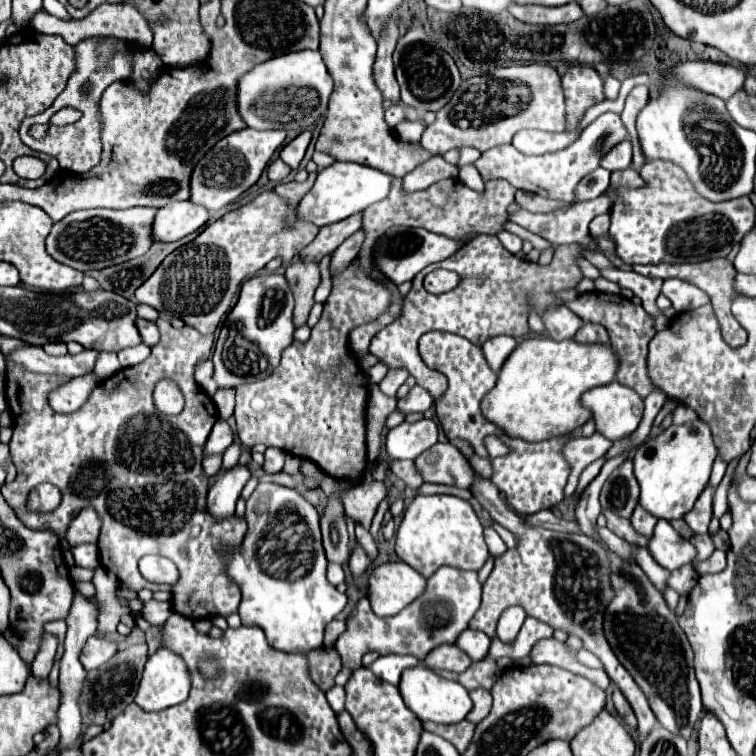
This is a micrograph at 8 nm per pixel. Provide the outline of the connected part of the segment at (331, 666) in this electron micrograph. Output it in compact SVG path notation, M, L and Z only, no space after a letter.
M321 648L321 650L311 650L307 654L309 660L309 674L311 680L323 690L327 692L329 688L335 686L333 678L337 676L337 672L341 670L341 660L337 658L337 652L333 648Z

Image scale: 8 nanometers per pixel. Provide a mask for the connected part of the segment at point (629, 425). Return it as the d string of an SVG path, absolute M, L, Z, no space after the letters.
M619 382L585 392L581 402L593 410L597 432L613 442L631 436L643 418L643 398Z

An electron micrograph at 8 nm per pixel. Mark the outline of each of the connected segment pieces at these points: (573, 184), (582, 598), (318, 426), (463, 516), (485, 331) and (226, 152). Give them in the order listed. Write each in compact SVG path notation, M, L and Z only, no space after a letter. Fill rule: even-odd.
M605 112L597 120L593 120L571 146L567 146L559 152L551 152L551 154L543 154L543 156L525 156L525 154L517 152L511 144L507 144L507 146L495 146L495 148L483 152L475 164L491 164L491 168L489 166L481 168L483 176L485 176L483 170L487 170L487 174L491 178L503 178L511 186L521 188L525 192L533 192L543 198L563 200L565 204L573 204L575 188L577 188L579 180L585 174L593 172L599 166L605 152L609 152L613 146L617 146L625 138L627 138L627 128L621 122L621 116L615 112Z
M479 474L473 488L473 496L483 504L485 510L489 510L495 522L517 534L521 546L517 550L507 550L503 556L495 558L495 568L483 584L481 608L475 612L473 620L469 622L469 628L481 630L489 638L495 638L495 628L501 612L505 612L509 606L521 606L527 612L527 616L579 636L583 640L583 646L603 662L609 678L621 688L621 692L633 706L639 722L637 734L639 738L645 738L657 726L657 718L651 712L645 694L633 682L633 678L621 666L621 662L617 662L617 656L613 654L611 646L605 642L603 636L603 610L609 604L609 598L613 598L605 552L583 534L565 534L545 528L523 526L523 518L515 514L505 504L499 490Z
M349 266L343 274L335 276L333 278L333 290L325 302L325 308L323 308L323 314L321 314L321 320L319 324L311 330L311 338L309 342L301 344L297 340L293 340L293 344L289 348L283 350L283 356L281 356L281 362L277 366L277 370L273 370L273 374L269 374L269 378L265 380L259 380L259 382L253 382L253 384L245 384L245 386L237 386L237 404L235 404L235 420L237 420L237 436L241 440L241 444L245 448L253 448L255 444L265 444L267 448L281 448L293 456L299 456L299 458L307 458L307 460L313 460L317 466L323 468L323 472L327 472L329 476L333 478L341 478L341 474L349 474L349 478L357 478L357 482L361 480L363 476L363 470L365 470L365 464L367 464L367 448L365 448L365 416L367 416L367 376L361 372L357 360L353 358L353 354L349 352L347 348L347 336L349 332L359 326L359 324L365 324L365 322L371 322L375 320L387 306L389 306L389 292L373 282L371 278L367 278L363 272L355 270L353 266Z
M415 496L397 530L395 550L403 562L413 566L425 578L441 566L481 570L489 558L489 550L483 540L483 526L473 506L457 496Z
M477 236L471 242L467 242L463 248L459 248L453 256L449 256L443 262L429 264L423 268L415 278L409 294L405 296L405 306L399 314L399 318L375 334L373 342L373 356L385 364L387 368L405 368L409 376L415 378L415 382L429 390L433 396L433 402L445 394L448 381L444 374L437 370L427 370L427 366L421 362L417 352L419 338L429 330L443 330L461 334L473 344L481 346L485 340L493 336L525 336L529 332L527 326L527 310L533 306L537 312L547 310L549 306L561 304L553 298L555 292L563 288L573 288L581 278L581 270L577 268L575 260L583 258L583 250L597 251L597 244L591 237L587 246L583 244L561 245L555 248L553 260L549 266L541 268L539 264L531 264L527 260L519 260L509 250L503 248L503 244L495 236ZM437 270L453 270L459 274L461 282L457 288L445 292L445 294L429 294L423 288L423 278ZM527 294L531 294L531 302L527 304Z
M243 128L219 140L217 146L213 146L213 150L209 150L209 154L205 154L205 158L201 158L201 162L193 170L191 202L207 206L207 210L211 212L233 202L239 194L243 194L247 188L251 188L259 180L261 172L269 164L275 150L283 146L285 136L287 136L285 130Z

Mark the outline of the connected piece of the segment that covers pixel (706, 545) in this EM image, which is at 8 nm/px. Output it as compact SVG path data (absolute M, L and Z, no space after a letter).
M705 534L705 536L693 536L691 542L693 542L693 546L695 546L697 552L699 552L695 560L705 560L705 558L709 558L709 556L713 554L713 550L715 550L715 544L713 544L713 540L711 540L709 534Z

